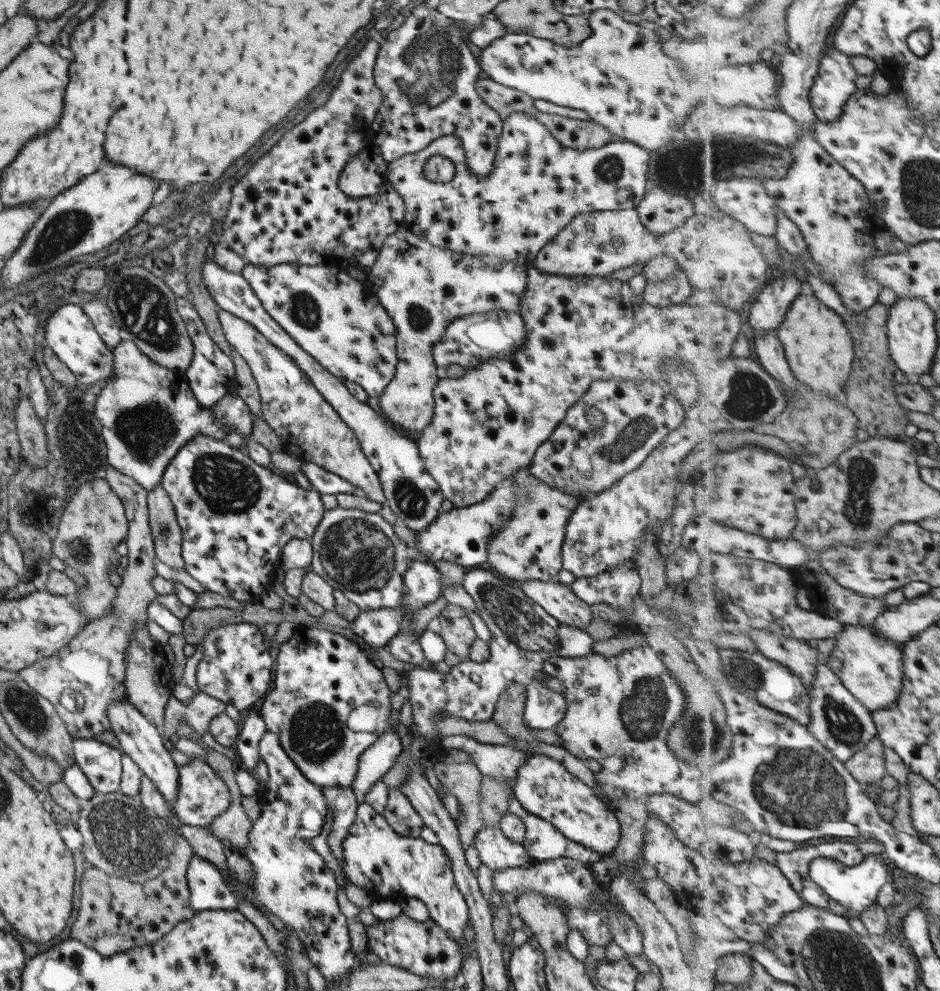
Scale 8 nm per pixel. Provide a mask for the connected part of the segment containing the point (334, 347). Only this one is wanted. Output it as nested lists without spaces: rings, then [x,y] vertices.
[[[249,263],[242,269],[241,276],[250,283],[266,312],[329,373],[342,382],[352,380],[360,384],[370,398],[380,398],[388,383],[394,379],[398,364],[396,329],[393,320],[372,294],[368,284],[354,281],[345,268],[296,263],[274,266]]]

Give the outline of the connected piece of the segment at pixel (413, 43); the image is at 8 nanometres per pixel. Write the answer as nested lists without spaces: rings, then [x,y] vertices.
[[[423,5],[414,8],[404,24],[384,36],[373,69],[373,78],[384,96],[376,118],[370,125],[369,143],[378,147],[388,163],[406,154],[418,153],[442,136],[457,136],[462,142],[468,170],[474,177],[487,177],[496,161],[496,150],[503,134],[503,120],[476,92],[476,81],[482,70],[464,38],[457,34],[454,22],[436,9]]]

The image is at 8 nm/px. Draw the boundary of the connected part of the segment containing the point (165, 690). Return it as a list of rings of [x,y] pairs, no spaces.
[[[144,624],[144,626],[138,626],[136,630],[132,630],[126,654],[127,667],[124,686],[126,686],[128,700],[162,734],[164,730],[165,708],[174,684],[171,664],[164,657],[164,646],[151,639],[147,624]]]

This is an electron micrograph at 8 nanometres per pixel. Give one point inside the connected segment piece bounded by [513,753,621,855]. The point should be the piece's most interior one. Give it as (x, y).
(544, 787)

